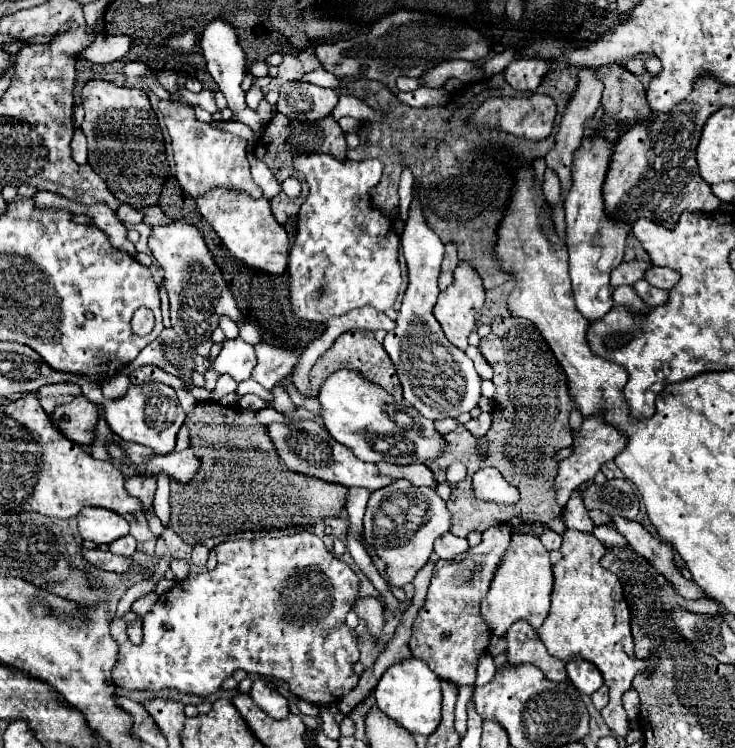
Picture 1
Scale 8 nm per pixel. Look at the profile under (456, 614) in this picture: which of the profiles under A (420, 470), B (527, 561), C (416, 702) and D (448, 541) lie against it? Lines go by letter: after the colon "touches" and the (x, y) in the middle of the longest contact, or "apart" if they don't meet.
A: apart
B: touches (490, 586)
C: touches (428, 667)
D: touches (456, 557)

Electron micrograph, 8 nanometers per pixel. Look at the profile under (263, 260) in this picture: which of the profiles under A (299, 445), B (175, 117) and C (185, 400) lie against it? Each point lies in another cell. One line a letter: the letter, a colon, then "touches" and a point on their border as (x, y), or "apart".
A: apart
B: touches (230, 189)
C: apart

